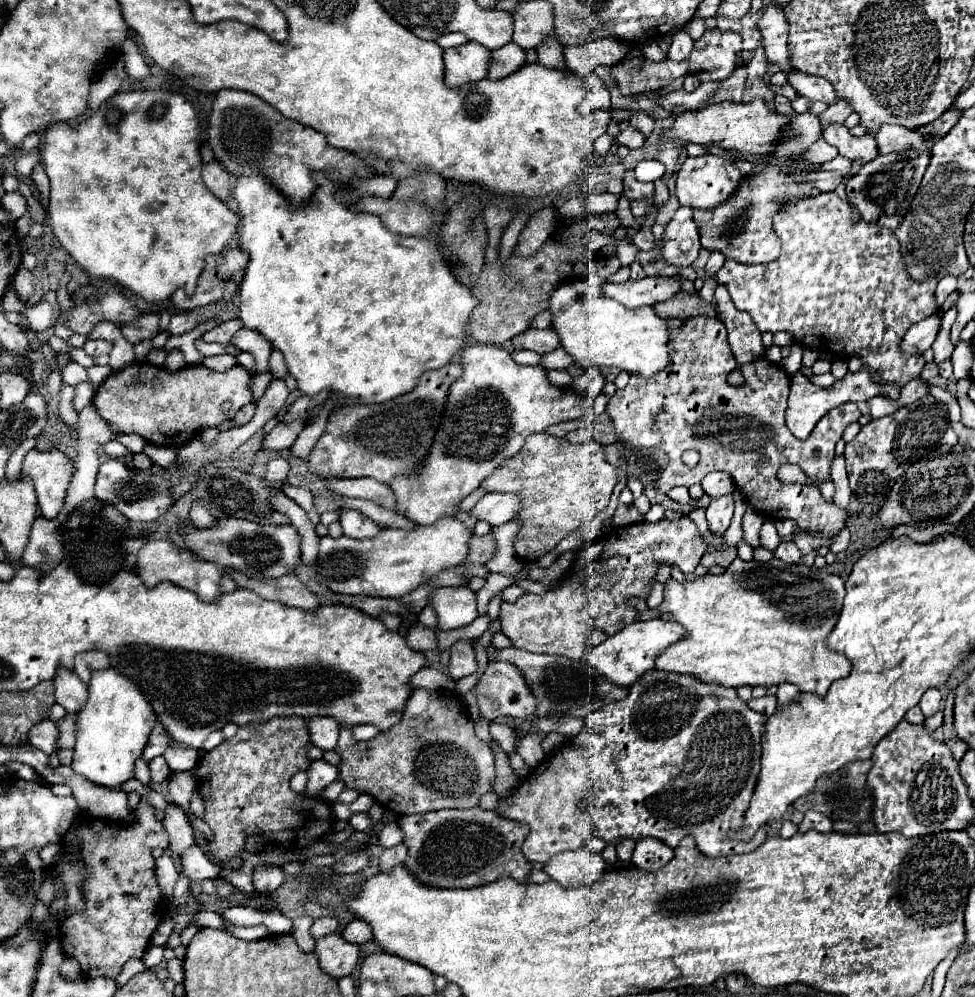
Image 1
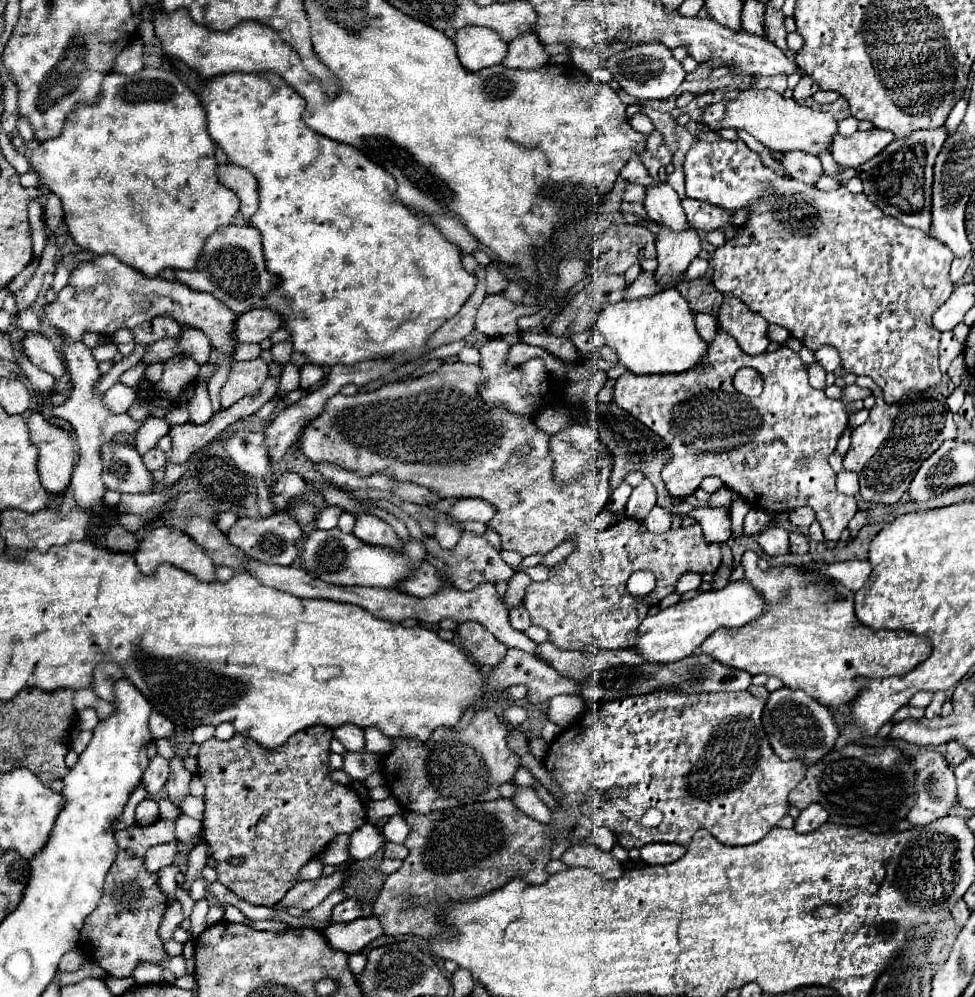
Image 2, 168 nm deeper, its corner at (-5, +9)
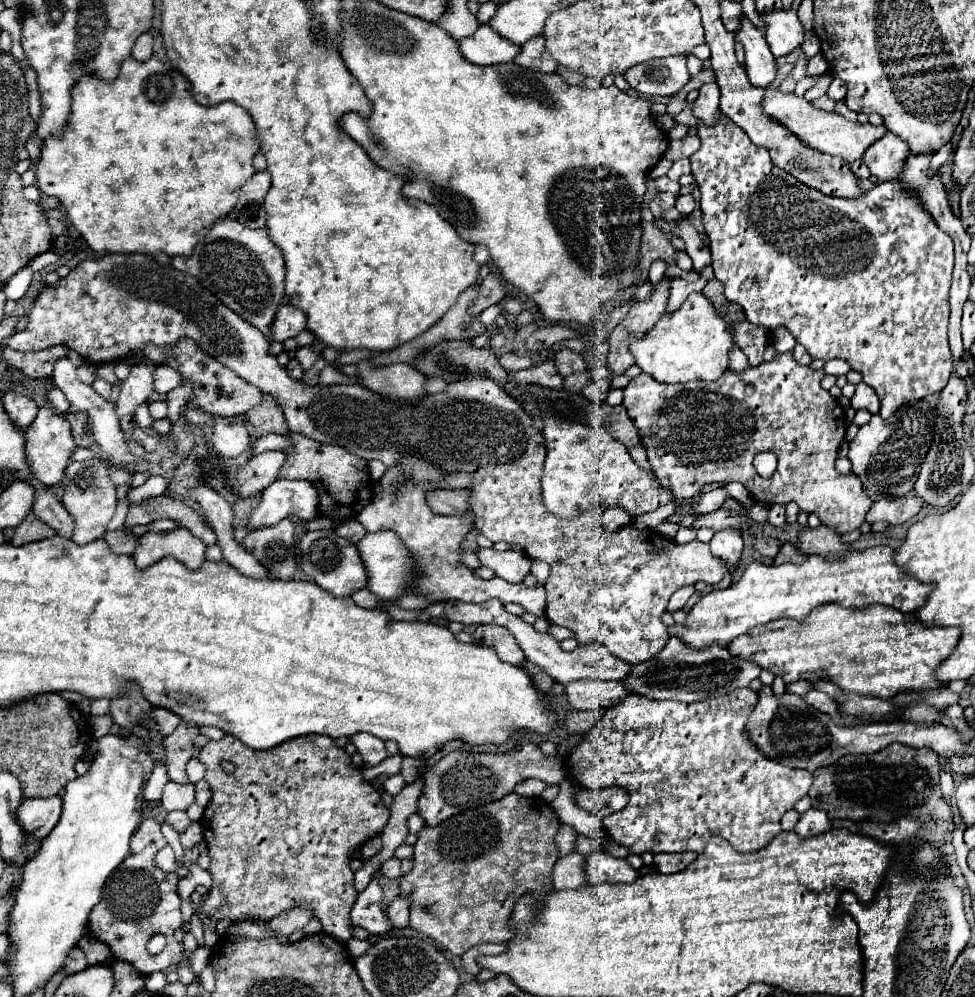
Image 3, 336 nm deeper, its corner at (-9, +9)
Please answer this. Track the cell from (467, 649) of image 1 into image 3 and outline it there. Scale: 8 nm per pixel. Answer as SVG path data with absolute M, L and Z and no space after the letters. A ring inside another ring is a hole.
M479 625L475 629L475 643L477 645L487 645L493 647L499 655L501 661L517 665L525 661L525 653L521 651L521 647L517 645L517 641L513 639L513 635L499 625Z

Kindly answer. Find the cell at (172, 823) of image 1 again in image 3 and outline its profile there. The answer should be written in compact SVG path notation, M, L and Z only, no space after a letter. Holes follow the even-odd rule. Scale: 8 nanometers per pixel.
M181 723L169 737L165 737L167 749L167 773L175 783L187 783L185 765L193 757L193 737L197 735L197 727Z

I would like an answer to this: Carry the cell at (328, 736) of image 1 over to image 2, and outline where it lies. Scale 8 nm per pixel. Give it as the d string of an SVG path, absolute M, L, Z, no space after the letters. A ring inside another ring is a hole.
M345 723L345 727L337 727L337 731L333 731L333 737L339 739L347 751L363 751L365 747L363 729L353 727L349 723Z

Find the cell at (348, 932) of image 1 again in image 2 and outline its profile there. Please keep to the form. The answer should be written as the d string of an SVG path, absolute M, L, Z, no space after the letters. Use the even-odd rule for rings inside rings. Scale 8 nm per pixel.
M495 799L483 803L471 803L455 809L433 811L429 815L421 815L415 811L403 813L405 821L409 823L411 831L405 839L405 847L409 849L407 859L403 859L403 867L391 873L381 889L373 905L373 915L379 919L385 935L399 935L411 933L423 939L431 939L433 935L441 933L441 923L437 921L439 909L447 901L457 899L471 899L485 895L493 889L503 887L507 881L519 877L531 885L543 883L547 879L545 865L551 859L551 843L545 833L545 825L523 815L511 799Z

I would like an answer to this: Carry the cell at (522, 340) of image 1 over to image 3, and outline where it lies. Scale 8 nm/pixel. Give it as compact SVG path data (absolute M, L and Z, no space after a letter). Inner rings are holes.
M563 349L559 353L555 353L555 367L559 371L561 377L569 377L573 373L581 373L581 371L587 371L587 365L583 361L583 357L575 351L569 351L569 349Z

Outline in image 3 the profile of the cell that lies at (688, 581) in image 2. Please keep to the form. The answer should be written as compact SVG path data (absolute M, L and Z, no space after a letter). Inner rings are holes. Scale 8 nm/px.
M683 587L683 589L679 589L679 591L669 599L669 607L667 607L667 611L669 611L669 613L675 613L675 611L683 609L685 603L689 601L689 597L691 597L693 593L695 593L695 587Z

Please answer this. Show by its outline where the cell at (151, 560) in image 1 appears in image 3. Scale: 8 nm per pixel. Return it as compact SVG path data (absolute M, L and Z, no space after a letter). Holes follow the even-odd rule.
M185 527L165 533L145 533L135 547L133 559L137 567L143 569L169 555L185 563L189 569L197 569L205 561L205 543L185 531Z

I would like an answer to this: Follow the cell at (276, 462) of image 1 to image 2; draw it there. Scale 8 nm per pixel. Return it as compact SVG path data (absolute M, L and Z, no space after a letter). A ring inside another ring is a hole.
M285 471L279 475L275 483L275 495L271 497L271 501L277 507L277 511L283 511L285 503L291 503L293 499L297 499L299 495L303 495L303 491L305 491L305 481L297 473Z

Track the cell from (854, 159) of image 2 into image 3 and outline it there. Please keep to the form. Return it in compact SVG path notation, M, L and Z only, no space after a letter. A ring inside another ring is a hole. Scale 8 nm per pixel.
M887 133L865 151L863 161L879 181L893 181L901 177L905 159L909 155L911 155L909 145L901 141L897 135Z

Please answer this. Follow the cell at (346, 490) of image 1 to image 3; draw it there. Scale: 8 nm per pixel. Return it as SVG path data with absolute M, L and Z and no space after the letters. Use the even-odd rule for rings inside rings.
M467 489L433 491L429 493L429 507L441 515L465 515L471 511L469 491Z

